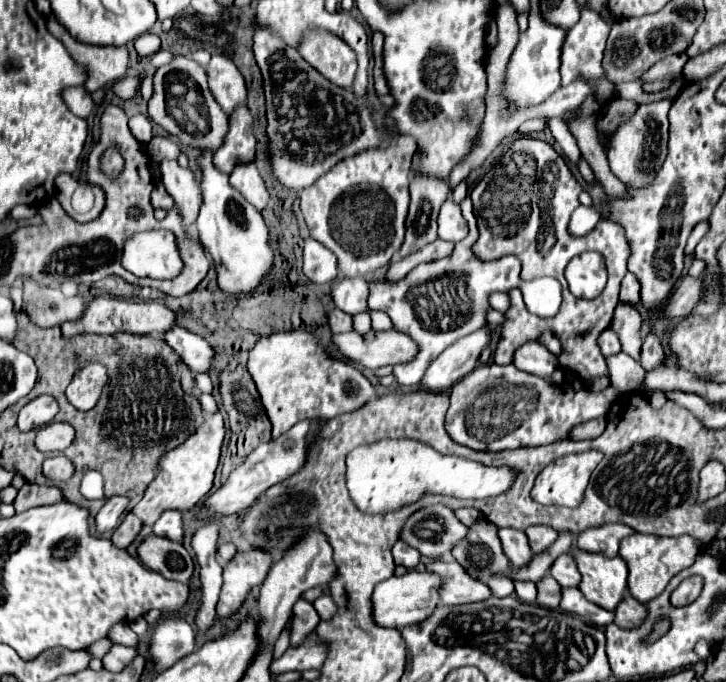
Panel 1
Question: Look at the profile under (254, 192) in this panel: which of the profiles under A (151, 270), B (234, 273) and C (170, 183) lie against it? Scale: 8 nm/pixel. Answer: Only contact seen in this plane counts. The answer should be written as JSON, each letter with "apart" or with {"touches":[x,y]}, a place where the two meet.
{"A":"apart","B":{"touches":[242,196]},"C":"apart"}

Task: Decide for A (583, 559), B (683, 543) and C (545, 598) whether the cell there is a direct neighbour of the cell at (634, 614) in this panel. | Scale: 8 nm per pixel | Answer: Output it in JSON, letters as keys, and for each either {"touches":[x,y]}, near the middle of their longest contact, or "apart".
{"A":{"touches":[620,602]},"B":{"touches":[636,598]},"C":"apart"}

